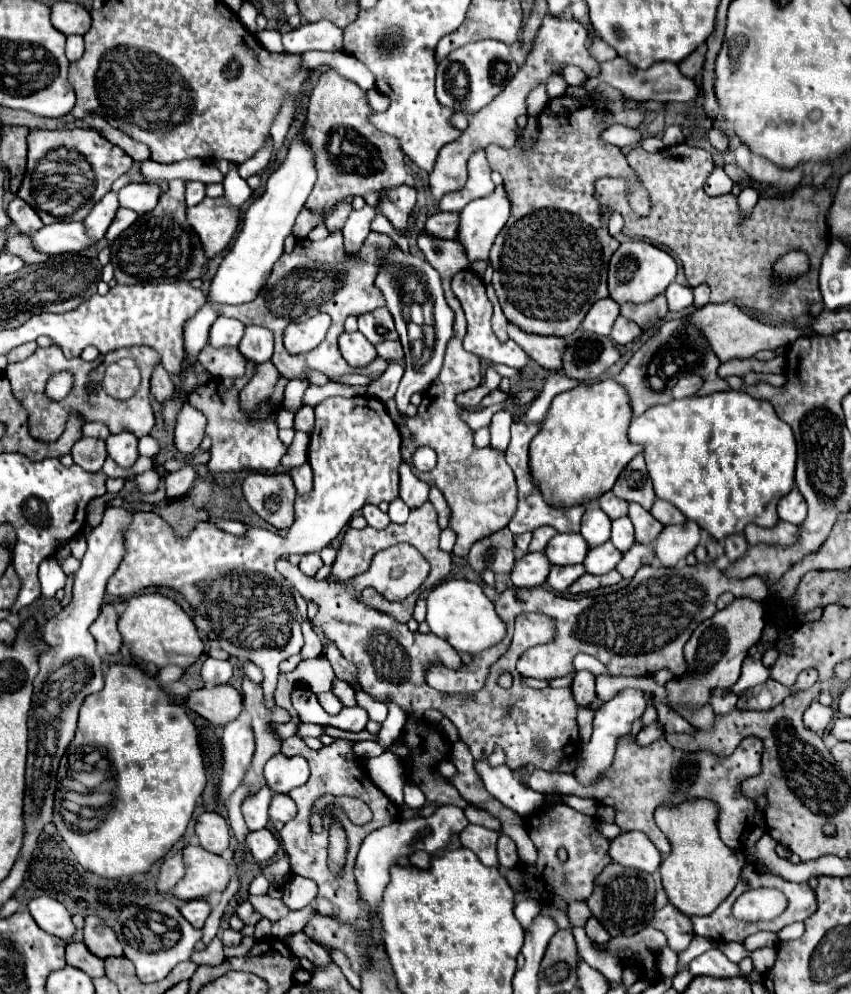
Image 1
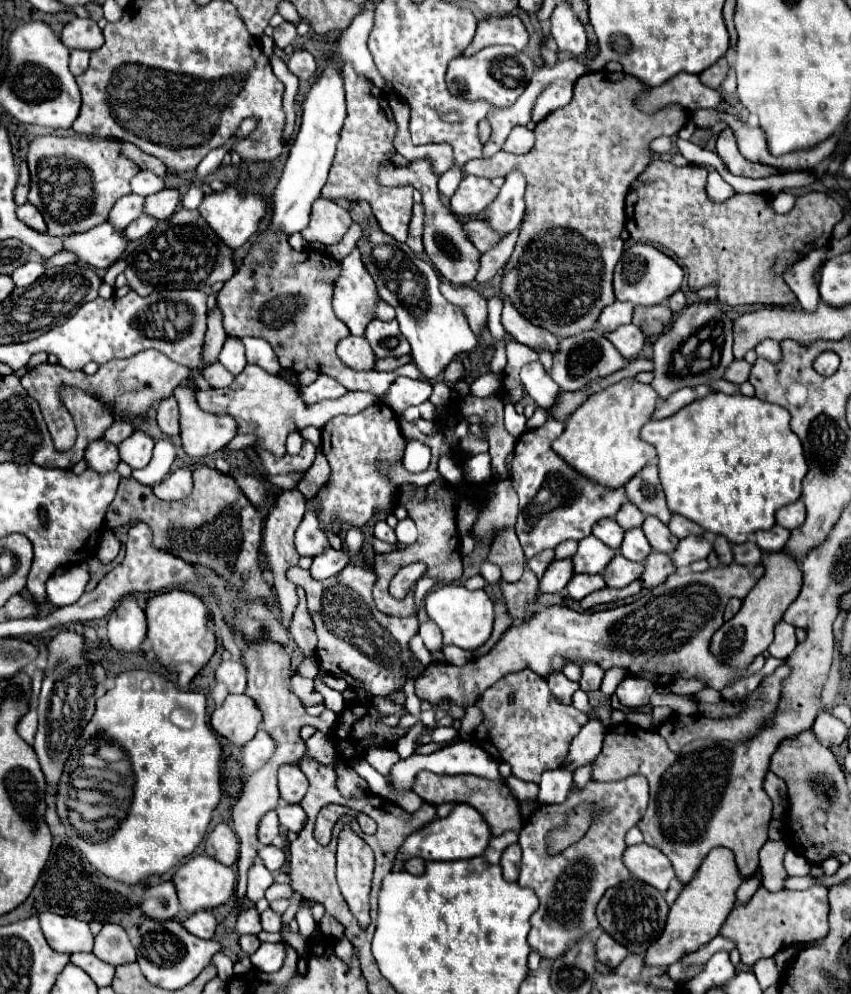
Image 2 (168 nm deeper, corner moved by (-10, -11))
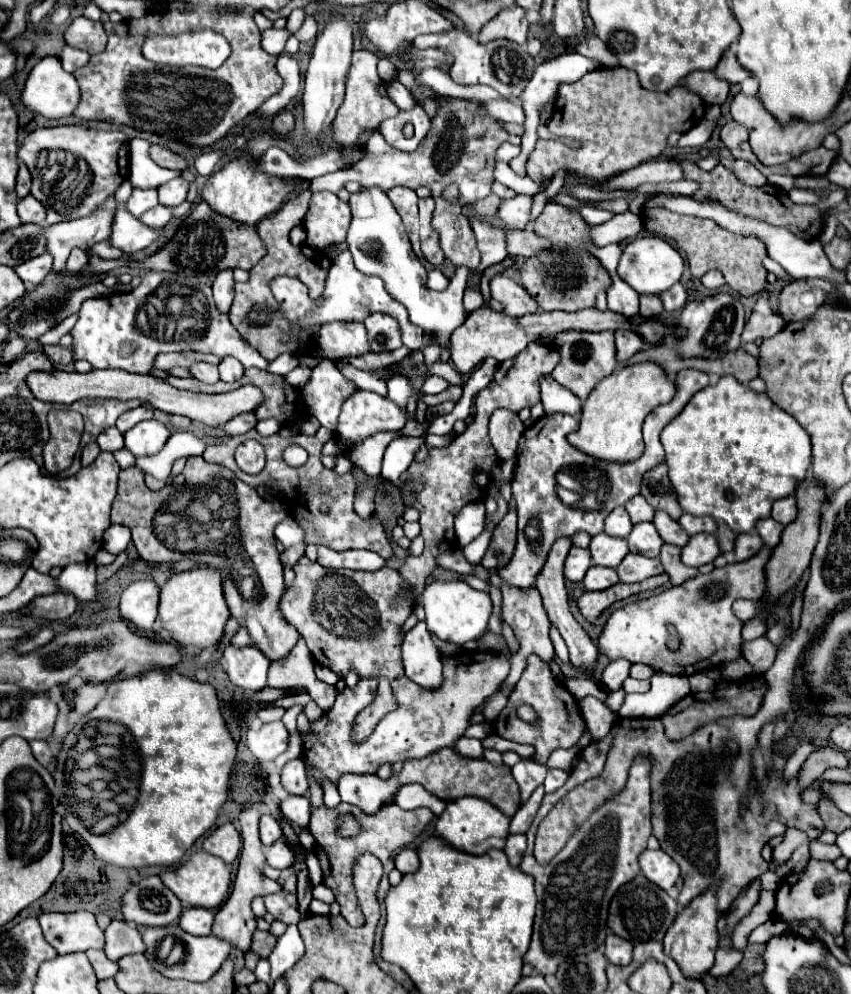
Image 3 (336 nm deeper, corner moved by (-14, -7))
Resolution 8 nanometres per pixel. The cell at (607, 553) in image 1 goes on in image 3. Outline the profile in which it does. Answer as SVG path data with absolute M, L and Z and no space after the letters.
M628 553L622 563L616 567L622 583L638 583L648 577L664 573L660 559L650 559L640 553Z

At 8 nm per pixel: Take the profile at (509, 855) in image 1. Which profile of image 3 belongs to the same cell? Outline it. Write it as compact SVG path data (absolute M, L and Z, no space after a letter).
M510 835L506 841L506 847L504 847L504 853L508 855L510 865L518 867L524 851L526 851L526 835Z

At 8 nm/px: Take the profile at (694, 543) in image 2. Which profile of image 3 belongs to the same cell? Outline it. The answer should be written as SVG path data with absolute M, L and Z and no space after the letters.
M698 533L690 537L686 547L682 547L682 561L688 567L700 567L700 565L712 563L720 553L722 551L720 551L716 535Z

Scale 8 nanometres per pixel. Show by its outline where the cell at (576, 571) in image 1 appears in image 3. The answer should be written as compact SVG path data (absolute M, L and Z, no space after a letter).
M590 567L586 577L584 577L584 587L586 591L604 591L612 585L616 585L620 579L618 579L618 573L616 569L608 569L608 567Z

